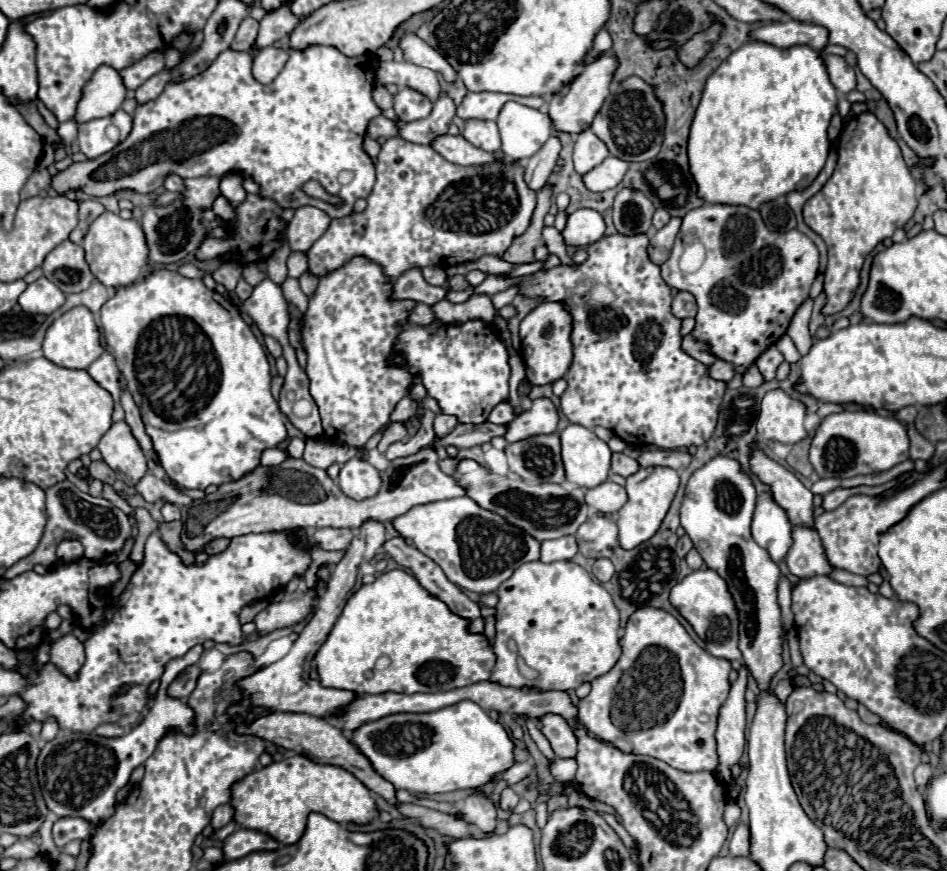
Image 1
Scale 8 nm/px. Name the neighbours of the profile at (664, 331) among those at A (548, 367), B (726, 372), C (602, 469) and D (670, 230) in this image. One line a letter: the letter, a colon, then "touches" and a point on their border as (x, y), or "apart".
A: touches (570, 331)
B: touches (714, 377)
C: touches (581, 425)
D: touches (648, 253)

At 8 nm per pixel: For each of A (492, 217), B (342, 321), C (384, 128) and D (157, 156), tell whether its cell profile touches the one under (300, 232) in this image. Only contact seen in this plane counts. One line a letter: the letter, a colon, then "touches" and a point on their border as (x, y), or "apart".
A: touches (318, 237)
B: apart
C: apart
D: touches (315, 207)

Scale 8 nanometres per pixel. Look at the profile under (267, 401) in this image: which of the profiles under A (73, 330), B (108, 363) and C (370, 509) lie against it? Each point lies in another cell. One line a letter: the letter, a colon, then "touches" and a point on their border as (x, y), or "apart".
A: touches (98, 325)
B: touches (116, 361)
C: touches (239, 478)

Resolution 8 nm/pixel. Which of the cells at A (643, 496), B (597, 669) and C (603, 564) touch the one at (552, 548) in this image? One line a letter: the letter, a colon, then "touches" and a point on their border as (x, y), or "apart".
A: apart
B: touches (556, 561)
C: apart

